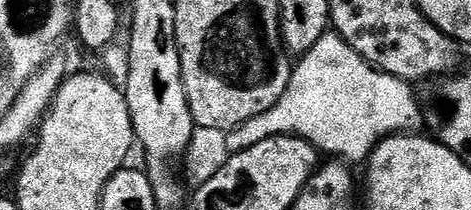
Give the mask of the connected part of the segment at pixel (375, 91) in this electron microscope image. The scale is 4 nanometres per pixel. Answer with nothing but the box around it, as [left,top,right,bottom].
[226,33,422,165]

